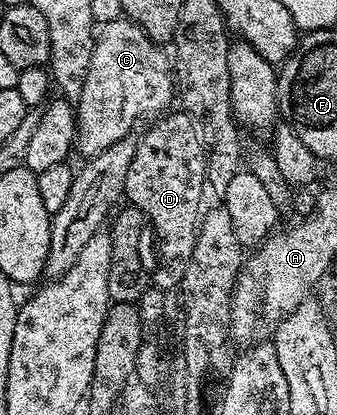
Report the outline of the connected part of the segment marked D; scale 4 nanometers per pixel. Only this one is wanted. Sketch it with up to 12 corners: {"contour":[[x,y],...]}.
{"contour":[[184,111],[140,134],[125,197],[161,244],[151,281],[181,284],[207,197]]}

